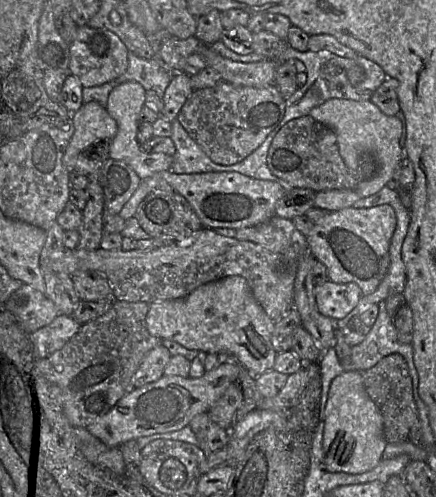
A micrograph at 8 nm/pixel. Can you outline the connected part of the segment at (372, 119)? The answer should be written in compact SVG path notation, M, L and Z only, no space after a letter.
M333 98L310 111L316 121L329 127L337 136L340 155L350 170L357 170L361 159L371 155L376 160L377 170L373 176L361 181L353 189L322 190L315 194L314 205L329 212L353 207L359 199L378 193L392 178L405 157L400 145L403 123L397 116L385 115L373 102Z

